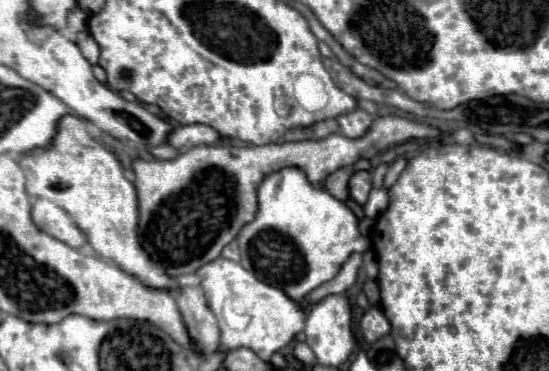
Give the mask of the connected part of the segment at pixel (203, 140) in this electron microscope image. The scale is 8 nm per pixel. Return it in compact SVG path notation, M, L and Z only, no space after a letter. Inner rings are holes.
M188 124L178 126L170 134L170 144L174 148L192 148L192 146L214 146L222 140L222 136L204 124Z

